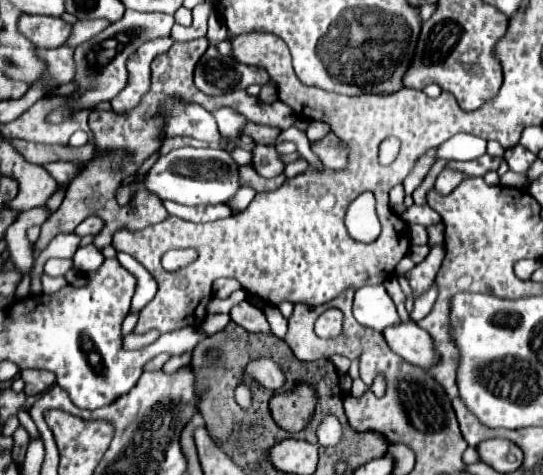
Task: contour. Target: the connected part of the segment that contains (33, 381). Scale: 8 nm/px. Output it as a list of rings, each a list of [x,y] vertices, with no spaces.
[[[23,369],[21,379],[25,381],[25,393],[27,395],[45,393],[45,371],[41,371],[41,369]]]

